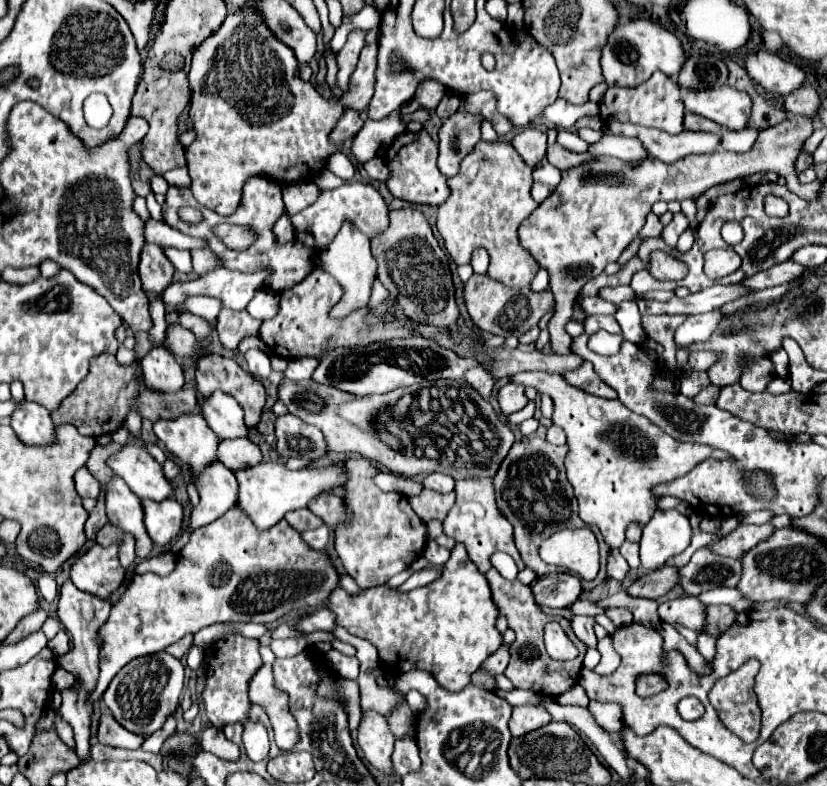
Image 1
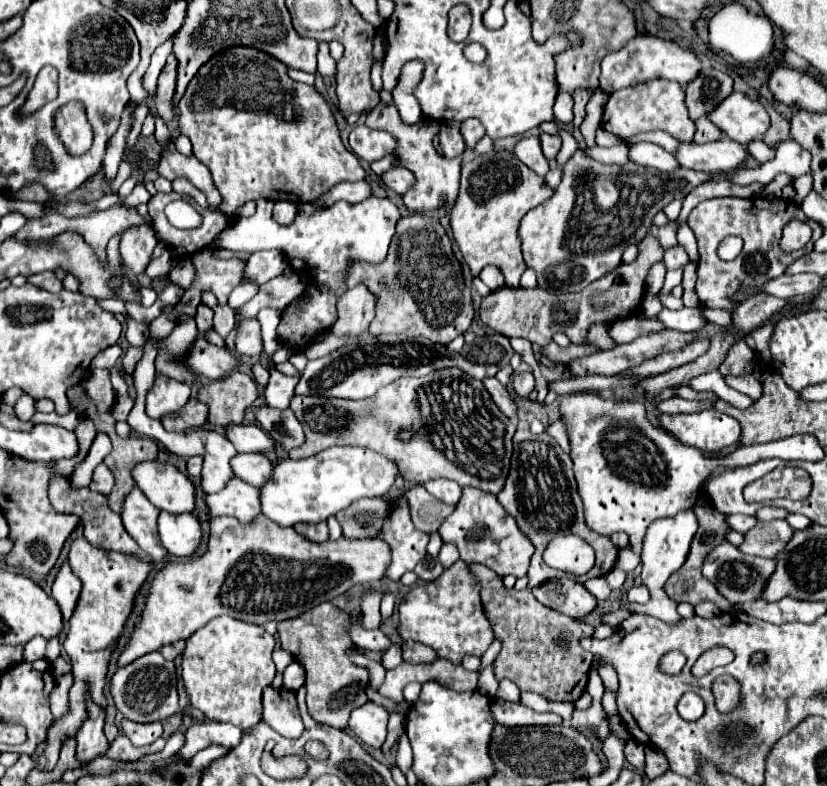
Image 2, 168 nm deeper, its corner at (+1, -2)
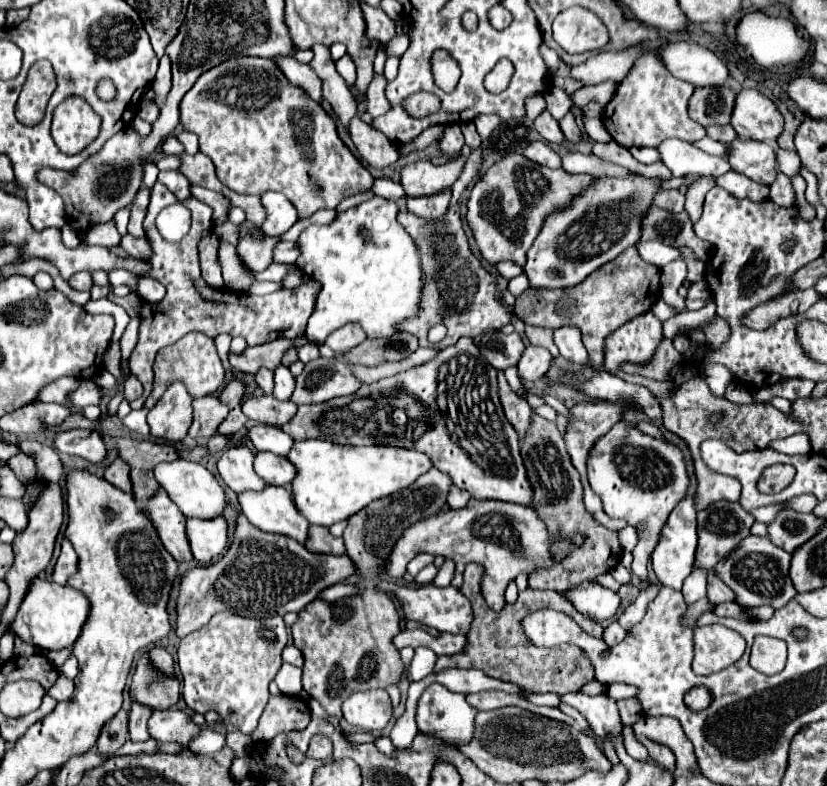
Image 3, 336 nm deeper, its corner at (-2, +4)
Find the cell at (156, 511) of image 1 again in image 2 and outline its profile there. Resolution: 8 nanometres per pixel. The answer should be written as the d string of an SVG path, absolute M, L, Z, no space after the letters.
M159 515L159 535L173 557L191 557L199 551L203 529L195 515Z

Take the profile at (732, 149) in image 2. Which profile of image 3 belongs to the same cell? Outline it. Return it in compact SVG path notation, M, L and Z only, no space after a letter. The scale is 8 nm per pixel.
M736 139L728 145L728 153L724 157L730 161L732 171L742 173L758 183L770 185L776 177L776 155L768 143Z

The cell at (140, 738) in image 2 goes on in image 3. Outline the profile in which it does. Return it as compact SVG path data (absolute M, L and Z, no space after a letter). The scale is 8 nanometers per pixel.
M166 709L166 711L154 711L148 721L150 737L166 743L176 741L180 745L188 745L188 741L200 731L198 725L190 721L190 715L180 709Z

